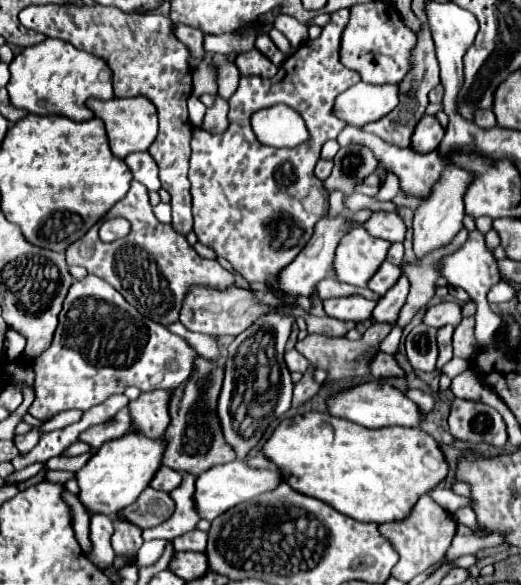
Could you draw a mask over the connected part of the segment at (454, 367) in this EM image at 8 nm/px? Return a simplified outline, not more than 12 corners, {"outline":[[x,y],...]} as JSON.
{"outline":[[453,358],[443,366],[443,372],[455,378],[469,368],[467,360]]}

